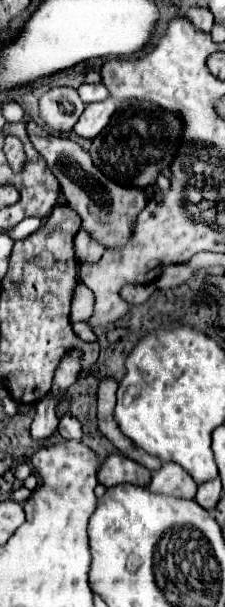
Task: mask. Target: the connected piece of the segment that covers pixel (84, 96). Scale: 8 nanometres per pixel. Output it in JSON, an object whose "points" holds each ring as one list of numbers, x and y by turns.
{"points":[[103,82,99,84,81,84,79,86,79,96,85,104,89,102,101,102,101,100,107,100,109,98,109,90,105,88]]}

